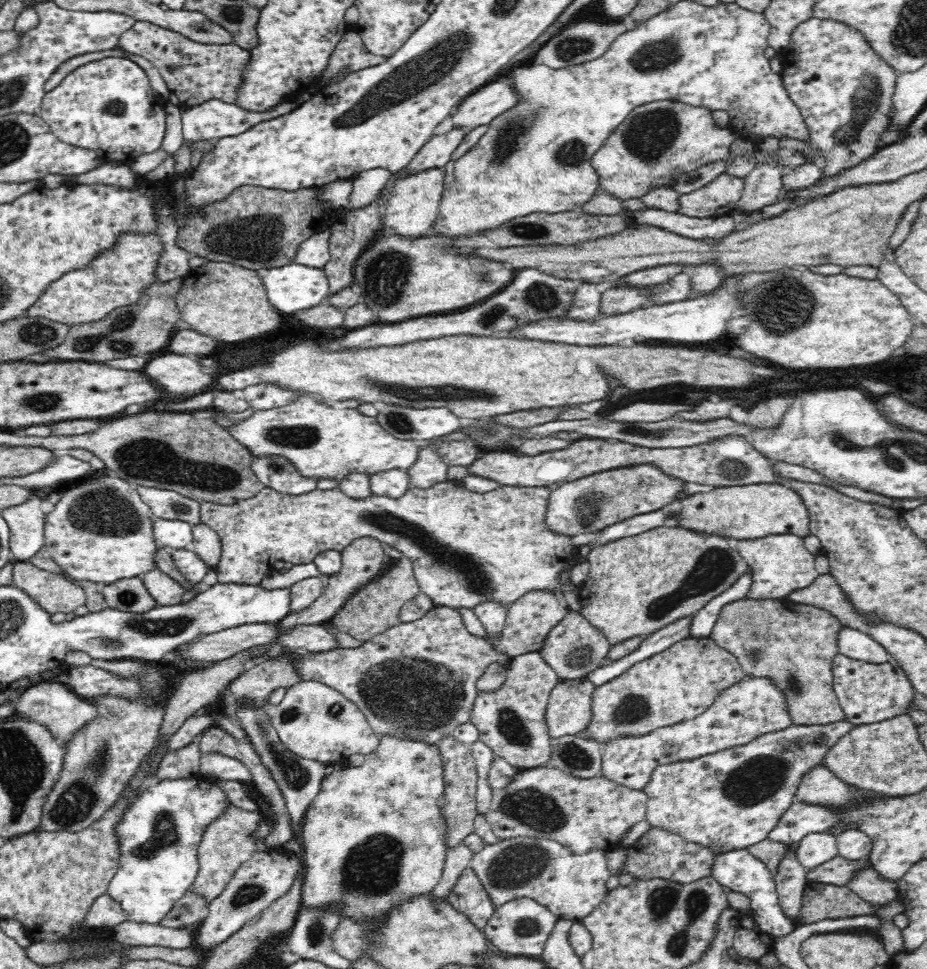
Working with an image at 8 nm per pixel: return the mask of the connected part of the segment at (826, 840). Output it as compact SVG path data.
M830 832L807 834L797 847L798 860L806 872L838 855L837 836Z

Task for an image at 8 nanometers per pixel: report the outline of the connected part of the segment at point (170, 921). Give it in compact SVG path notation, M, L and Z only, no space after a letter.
M188 890L174 904L172 910L160 921L160 924L170 928L186 928L190 924L201 922L208 915L209 902L202 894Z

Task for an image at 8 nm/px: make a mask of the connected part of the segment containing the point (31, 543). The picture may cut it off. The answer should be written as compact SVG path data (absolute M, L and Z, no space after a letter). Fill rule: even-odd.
M38 496L5 509L1 516L10 530L9 548L15 561L28 561L45 545L45 514Z

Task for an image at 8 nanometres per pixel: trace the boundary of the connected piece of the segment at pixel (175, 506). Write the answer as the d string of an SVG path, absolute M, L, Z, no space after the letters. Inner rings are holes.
M136 487L136 490L141 500L152 510L154 518L179 518L190 525L202 523L201 502L170 490L151 487Z

